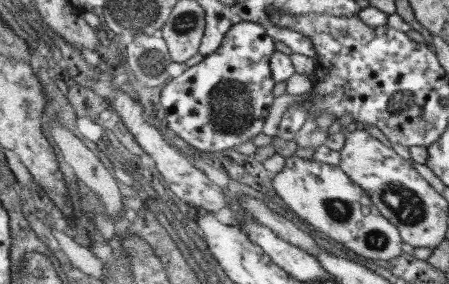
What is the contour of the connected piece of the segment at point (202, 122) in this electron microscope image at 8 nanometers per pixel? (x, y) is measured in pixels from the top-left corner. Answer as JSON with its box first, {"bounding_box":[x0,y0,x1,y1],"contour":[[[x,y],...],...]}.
{"bounding_box":[160,22,276,151],"contour":[[[240,22],[233,25],[223,37],[221,46],[210,55],[205,56],[205,58],[196,65],[192,65],[185,70],[179,77],[173,78],[161,91],[160,103],[163,105],[166,110],[166,123],[168,127],[175,131],[186,143],[192,145],[200,151],[224,151],[224,149],[232,149],[239,146],[240,143],[246,143],[252,141],[253,137],[256,137],[258,133],[262,131],[266,116],[269,114],[269,109],[274,103],[275,97],[272,94],[272,88],[275,85],[274,78],[271,74],[270,69],[270,58],[275,52],[276,41],[273,40],[268,34],[267,31],[258,23]]]}

